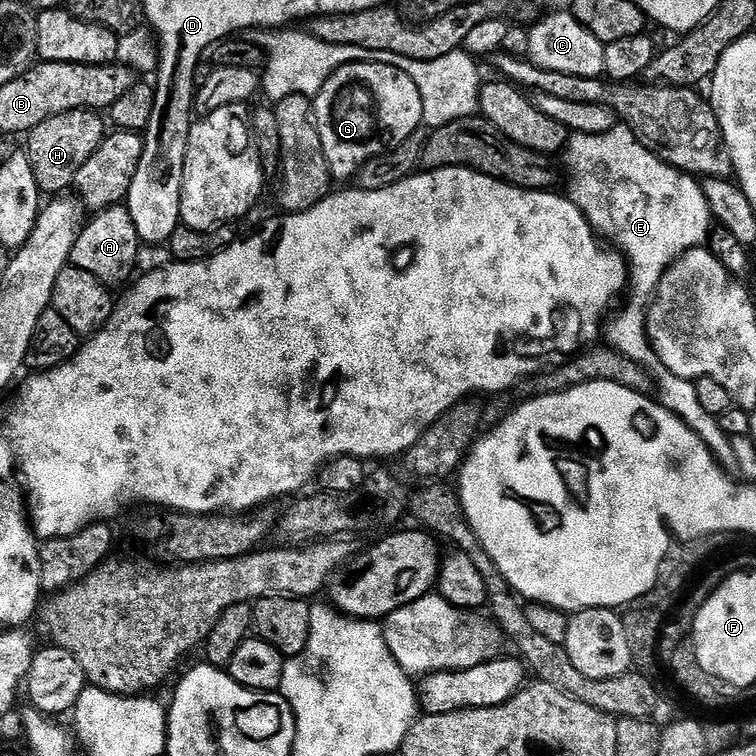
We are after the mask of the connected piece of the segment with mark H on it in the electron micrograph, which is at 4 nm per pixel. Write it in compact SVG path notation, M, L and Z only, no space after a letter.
M79 108L63 112L54 118L46 118L46 122L27 133L26 153L41 193L64 194L68 192L67 188L71 189L75 185L78 170L86 166L94 150L98 150L98 146L104 141L104 124L106 125L105 117L99 111Z

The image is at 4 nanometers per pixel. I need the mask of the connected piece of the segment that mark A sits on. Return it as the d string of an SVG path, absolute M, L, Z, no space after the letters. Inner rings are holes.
M124 206L106 208L97 211L93 216L96 217L92 221L89 219L77 234L71 267L86 270L86 274L94 274L94 278L109 286L124 283L127 285L133 279L132 272L137 271L139 250L142 245L140 231L136 228L134 218L130 218L128 209Z

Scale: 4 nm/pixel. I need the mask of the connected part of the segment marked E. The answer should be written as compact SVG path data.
M617 126L611 128L606 134L582 134L581 132L575 133L570 140L570 152L572 148L572 157L568 160L568 189L566 189L566 195L569 200L573 200L578 206L578 210L583 212L584 217L588 220L588 223L592 225L593 229L601 237L609 236L613 240L615 247L619 249L625 260L628 261L628 278L630 281L630 293L632 292L632 301L628 304L628 309L625 312L620 312L616 317L613 315L611 319L607 321L606 324L606 336L608 332L607 343L611 347L615 348L617 352L621 352L626 358L630 358L638 366L642 366L645 372L652 377L655 387L658 389L660 387L660 396L658 395L659 403L663 404L665 408L670 409L678 419L682 422L686 422L686 426L690 426L690 430L694 430L694 434L698 434L698 438L702 438L702 442L710 450L710 454L714 457L717 462L719 462L721 468L729 474L736 474L740 472L740 460L736 456L736 451L732 445L732 437L729 436L722 430L722 426L719 425L717 417L711 416L705 408L701 406L698 402L698 394L696 393L695 383L691 380L683 380L678 378L675 374L671 372L666 365L660 361L658 354L654 350L651 340L648 339L648 313L646 309L649 307L650 301L655 293L656 287L660 285L660 279L664 277L664 271L671 264L674 263L677 258L682 254L689 252L691 248L702 248L709 243L710 237L714 231L714 219L711 212L710 206L707 204L707 198L704 197L703 190L701 188L701 181L695 176L689 176L686 172L679 172L677 168L672 167L671 164L662 162L658 159L655 154L650 150L646 150L646 146L642 146L642 142L638 142L638 138L633 132L629 130L626 126Z

